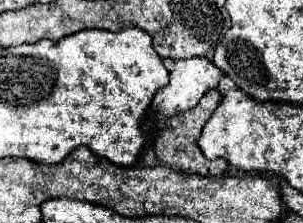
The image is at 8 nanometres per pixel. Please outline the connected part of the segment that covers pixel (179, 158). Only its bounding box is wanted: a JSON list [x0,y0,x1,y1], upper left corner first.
[153,88,229,176]

